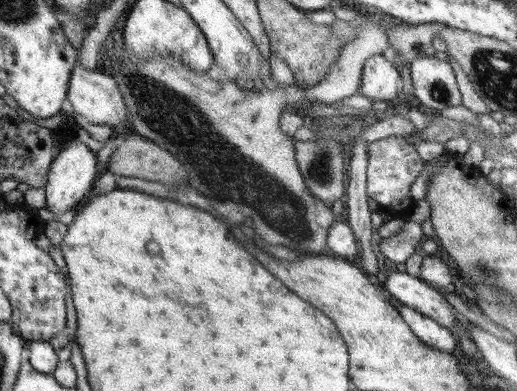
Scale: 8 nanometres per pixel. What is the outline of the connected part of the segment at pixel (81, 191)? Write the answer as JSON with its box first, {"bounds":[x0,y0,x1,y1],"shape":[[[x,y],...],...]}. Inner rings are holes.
{"bounds":[46,138,98,214],"shape":[[[73,138],[62,145],[58,157],[50,163],[46,188],[46,208],[56,214],[63,214],[67,210],[72,210],[74,204],[78,204],[90,190],[96,180],[98,172],[98,160],[94,152],[80,139]]]}

